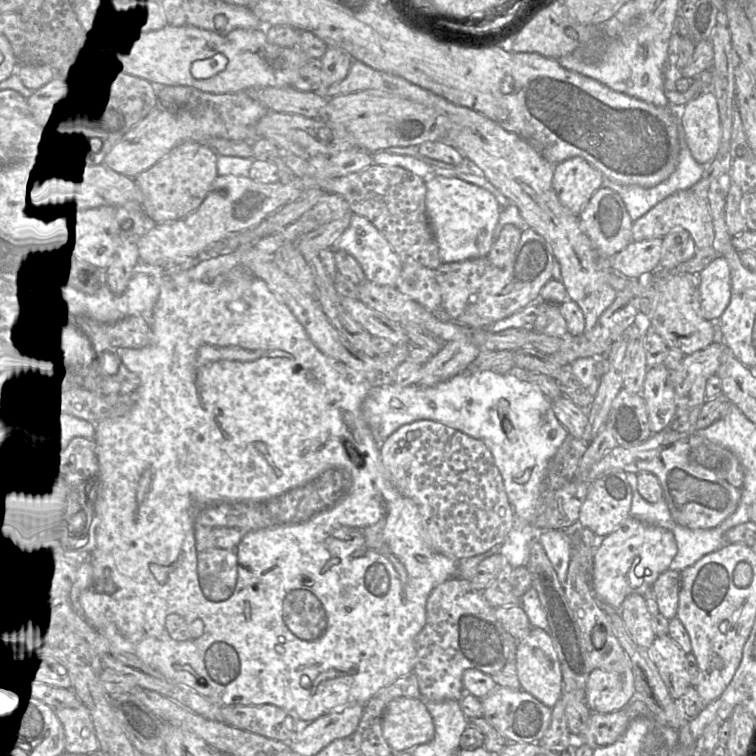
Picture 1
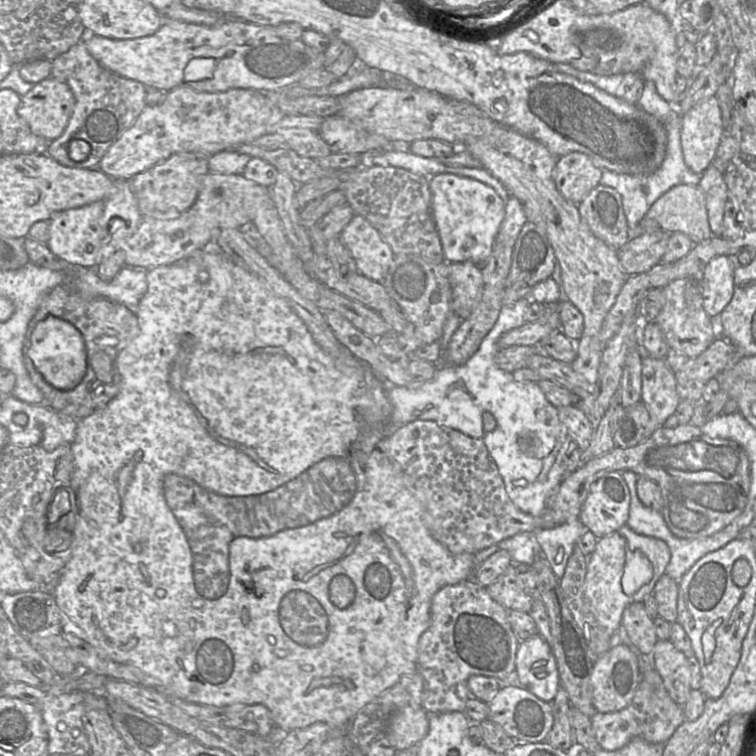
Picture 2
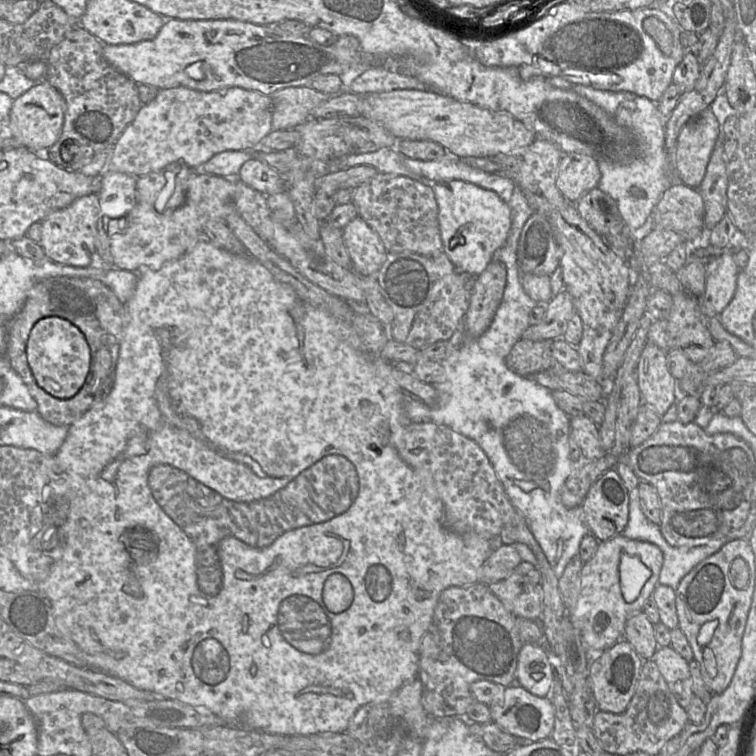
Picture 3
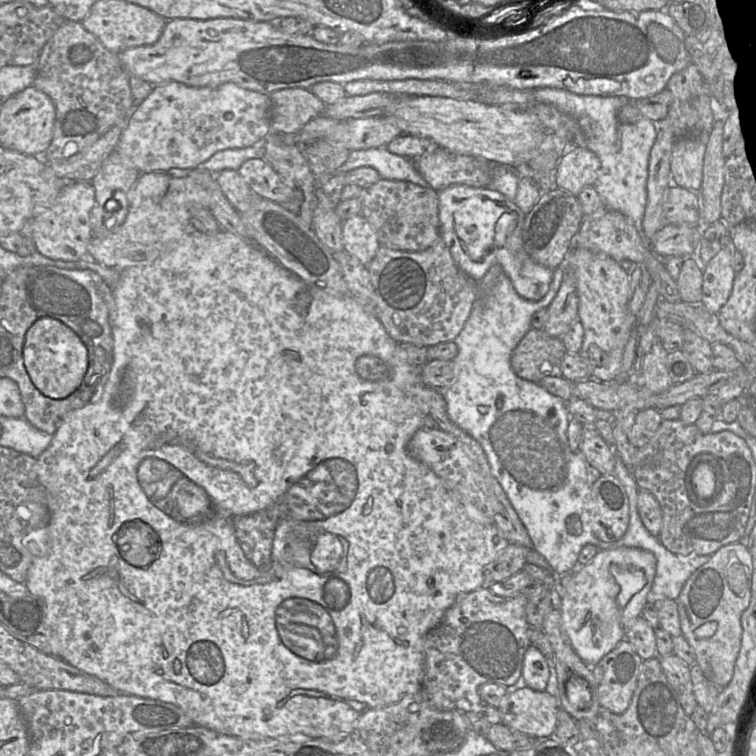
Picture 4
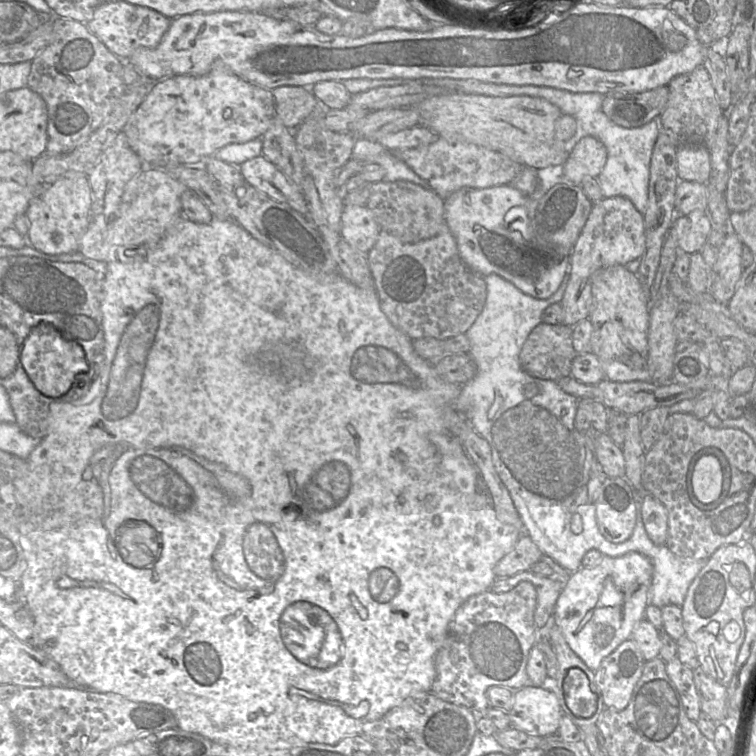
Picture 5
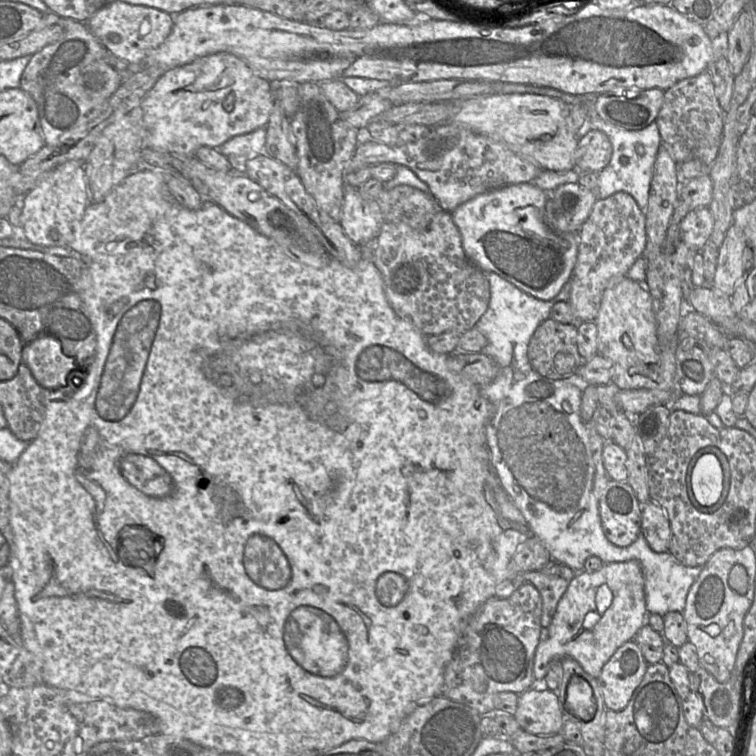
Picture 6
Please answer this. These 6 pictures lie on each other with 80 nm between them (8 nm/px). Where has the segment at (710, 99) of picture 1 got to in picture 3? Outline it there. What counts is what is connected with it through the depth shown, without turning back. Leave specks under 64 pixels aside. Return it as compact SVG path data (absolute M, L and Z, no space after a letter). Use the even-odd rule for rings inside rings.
M710 107L682 127L673 151L673 171L681 183L699 188L719 131L719 122Z

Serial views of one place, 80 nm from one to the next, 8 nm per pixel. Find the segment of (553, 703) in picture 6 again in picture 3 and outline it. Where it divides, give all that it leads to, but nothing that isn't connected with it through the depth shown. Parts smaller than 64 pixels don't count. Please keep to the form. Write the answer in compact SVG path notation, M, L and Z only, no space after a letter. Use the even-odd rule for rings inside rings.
M521 686L505 687L500 699L490 706L490 712L493 722L522 743L537 742L549 738L554 729L555 710L550 699L533 695Z

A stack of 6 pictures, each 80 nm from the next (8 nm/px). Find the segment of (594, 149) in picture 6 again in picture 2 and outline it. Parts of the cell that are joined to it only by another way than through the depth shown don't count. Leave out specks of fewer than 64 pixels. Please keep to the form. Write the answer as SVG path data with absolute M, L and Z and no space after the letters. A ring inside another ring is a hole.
M571 152L557 158L554 181L565 199L578 205L583 198L600 184L602 170L589 156Z

